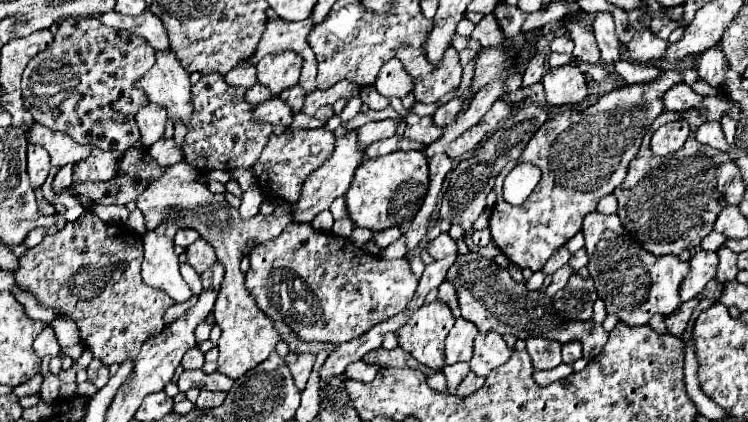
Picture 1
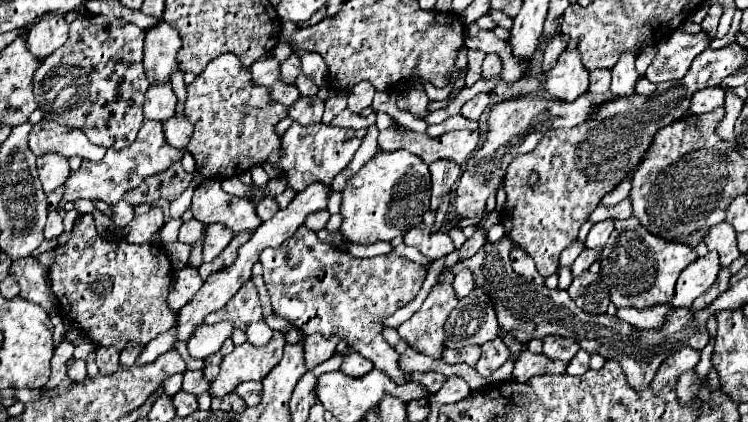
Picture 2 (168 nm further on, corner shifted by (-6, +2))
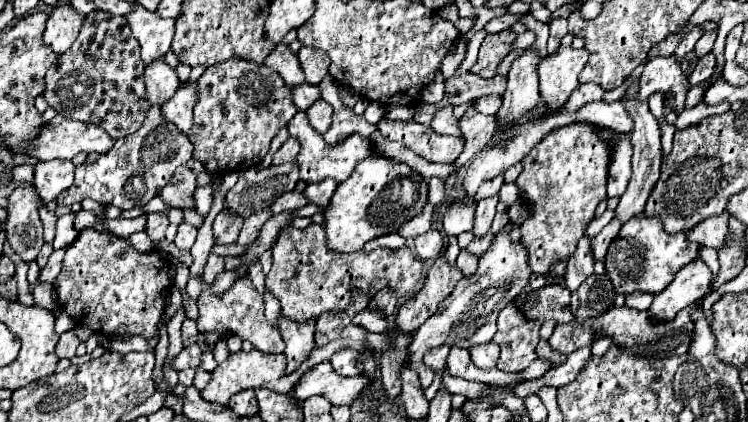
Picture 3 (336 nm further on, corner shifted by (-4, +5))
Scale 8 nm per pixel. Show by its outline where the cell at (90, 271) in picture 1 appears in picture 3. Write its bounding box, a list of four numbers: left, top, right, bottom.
[54,227,170,339]

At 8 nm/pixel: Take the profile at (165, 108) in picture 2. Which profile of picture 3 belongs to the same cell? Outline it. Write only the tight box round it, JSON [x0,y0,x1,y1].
[144,61,180,105]

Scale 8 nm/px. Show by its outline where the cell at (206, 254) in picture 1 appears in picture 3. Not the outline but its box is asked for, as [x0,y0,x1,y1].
[214,211,244,245]

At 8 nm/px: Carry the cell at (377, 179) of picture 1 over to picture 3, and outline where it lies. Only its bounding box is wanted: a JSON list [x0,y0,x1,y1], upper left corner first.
[324,155,428,253]

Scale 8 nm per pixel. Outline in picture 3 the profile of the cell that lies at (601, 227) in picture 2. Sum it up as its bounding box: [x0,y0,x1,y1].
[614,77,662,223]

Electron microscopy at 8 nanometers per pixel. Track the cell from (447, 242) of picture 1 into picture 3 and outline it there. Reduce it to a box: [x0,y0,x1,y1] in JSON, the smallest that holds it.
[414,229,444,259]

